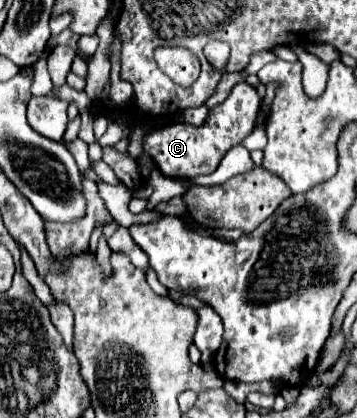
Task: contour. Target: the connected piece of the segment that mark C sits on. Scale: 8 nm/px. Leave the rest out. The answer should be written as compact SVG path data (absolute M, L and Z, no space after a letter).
M239 82L229 98L215 106L203 126L191 126L185 122L165 124L145 136L145 152L155 160L157 168L171 178L193 178L199 174L211 174L219 166L221 158L237 146L255 128L261 98L253 86Z

